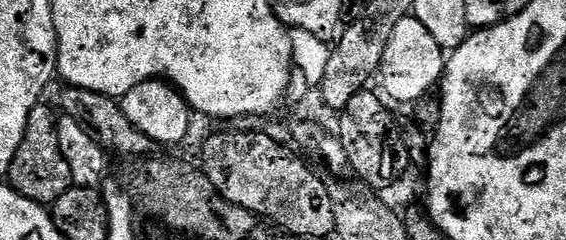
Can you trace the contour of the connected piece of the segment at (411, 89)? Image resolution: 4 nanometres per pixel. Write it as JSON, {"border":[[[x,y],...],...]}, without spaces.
{"border":[[[410,17],[398,22],[393,33],[390,34],[377,74],[377,83],[379,81],[383,86],[382,94],[392,104],[415,105],[424,95],[432,94],[436,90],[437,84],[443,78],[444,66],[445,50],[433,39],[429,30],[421,25],[421,21]]]}

